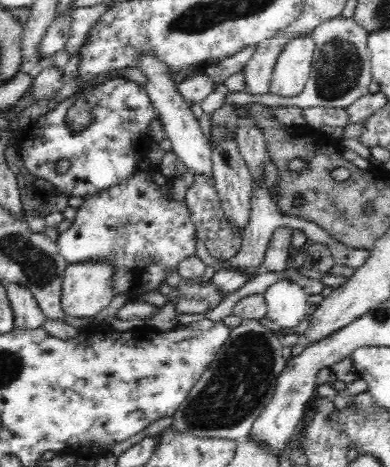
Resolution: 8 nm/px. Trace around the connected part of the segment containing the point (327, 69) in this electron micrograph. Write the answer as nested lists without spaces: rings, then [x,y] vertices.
[[[334,18],[324,20],[310,32],[314,41],[311,71],[303,91],[295,97],[285,99],[278,94],[251,95],[246,92],[227,92],[224,105],[242,106],[248,103],[262,103],[264,106],[298,106],[298,108],[335,108],[346,109],[368,94],[368,84],[372,80],[370,57],[366,46],[367,30],[353,18]]]

